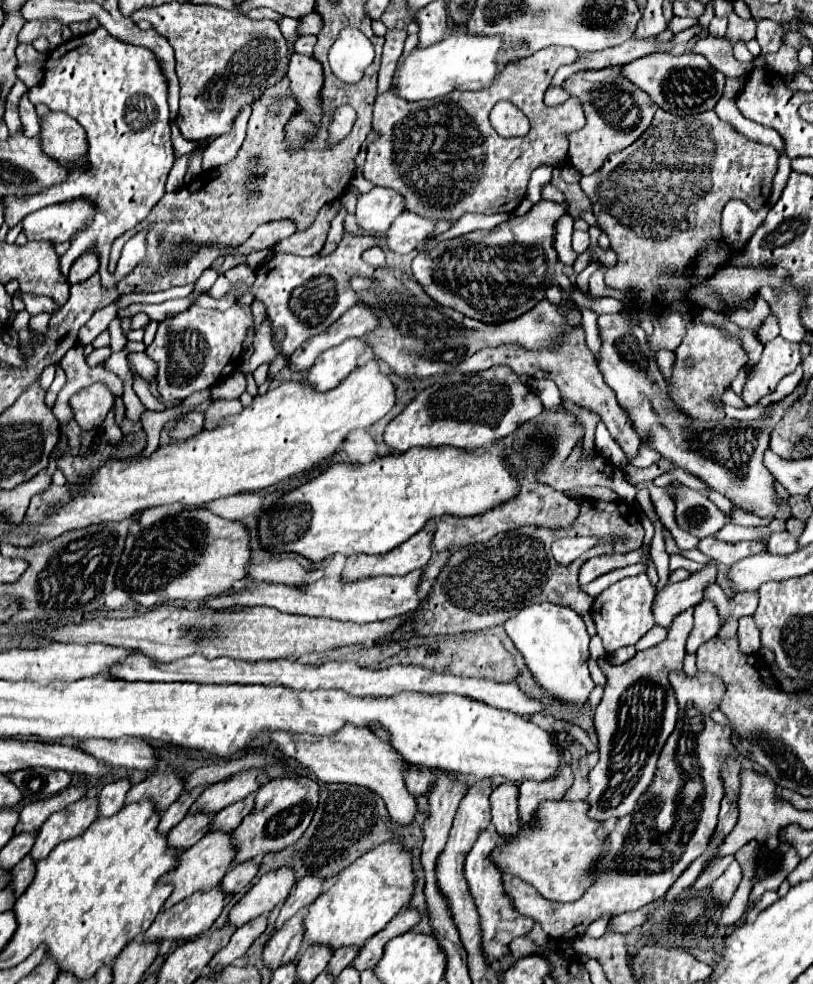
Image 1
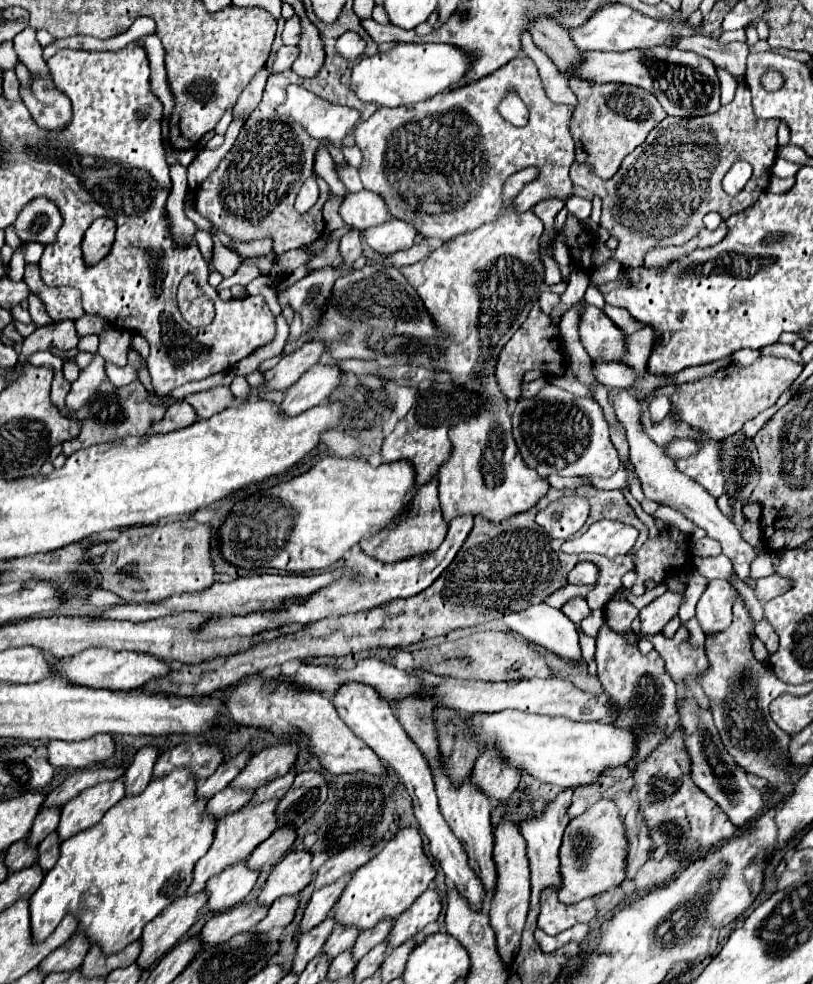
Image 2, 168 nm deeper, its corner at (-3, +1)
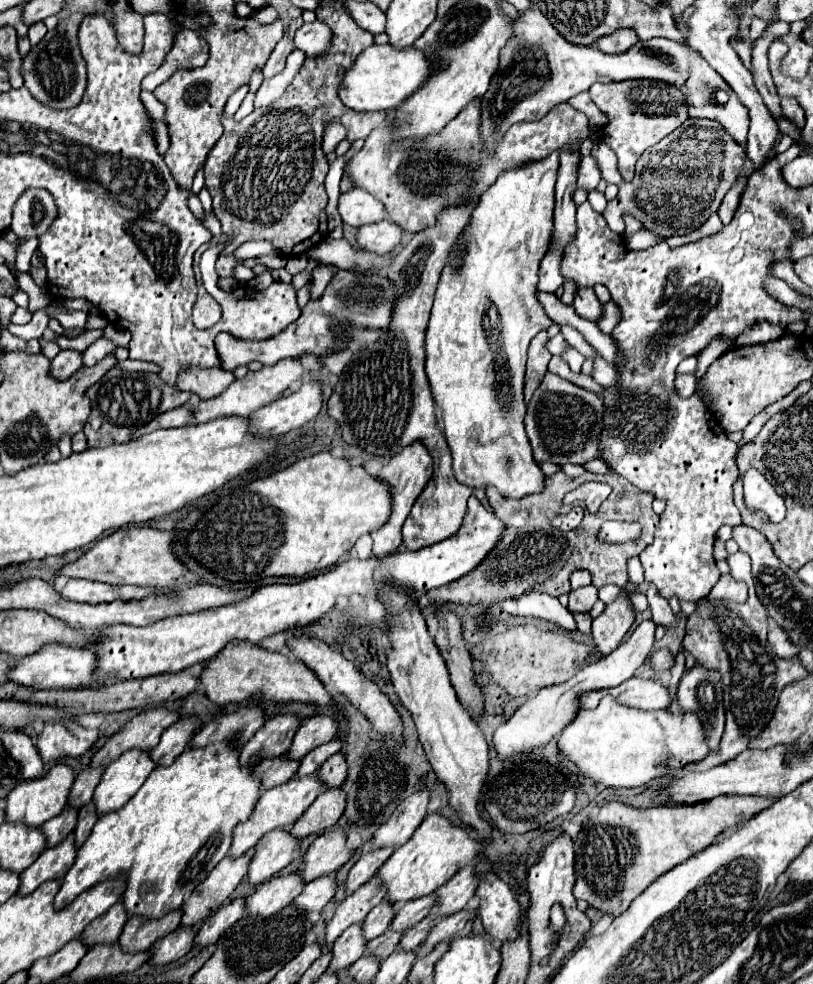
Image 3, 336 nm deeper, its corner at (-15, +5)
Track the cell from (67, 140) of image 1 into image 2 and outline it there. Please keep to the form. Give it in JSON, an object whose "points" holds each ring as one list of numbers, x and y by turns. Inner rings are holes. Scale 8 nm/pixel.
{"points":[[30,72,30,88,22,86,20,98,40,128,60,130,72,118,70,100,54,86,50,72,44,76]]}

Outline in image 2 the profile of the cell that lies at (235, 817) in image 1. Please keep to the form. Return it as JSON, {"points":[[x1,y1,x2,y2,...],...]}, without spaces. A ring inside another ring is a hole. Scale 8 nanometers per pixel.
{"points":[[292,770,292,772,276,778,276,780,272,780,270,784,264,784,262,788,256,790,256,794,254,794,254,798,250,800,250,804,262,804,262,802,266,802,266,800,270,800,270,798,282,798,282,796,288,792,288,788,292,786,294,776,296,776,296,772]]}

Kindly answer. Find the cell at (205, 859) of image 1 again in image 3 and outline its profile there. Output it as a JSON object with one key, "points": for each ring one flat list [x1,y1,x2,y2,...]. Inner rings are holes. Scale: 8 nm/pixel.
{"points":[[314,774,314,776,304,776,300,780,290,780,282,786,276,786,272,790,262,792,262,796,258,798,258,802,252,810,252,816,248,816,246,822,242,822,234,828,230,856,232,858,244,856,250,848,256,846,256,842,260,840,260,836,264,836,264,832,270,832,270,830,276,830,276,828,282,828,282,830,290,828,304,814,304,810,316,800,318,792,322,792,322,790,324,790,324,786,316,780,316,774]]}

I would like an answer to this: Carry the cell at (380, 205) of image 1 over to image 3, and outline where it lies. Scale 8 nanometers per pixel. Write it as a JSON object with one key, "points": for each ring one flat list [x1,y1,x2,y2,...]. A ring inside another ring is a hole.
{"points":[[352,188,344,194,340,194,338,212,344,220,344,224,350,226,362,226,372,224,378,220,384,220,384,204,376,200,368,190,364,188]]}

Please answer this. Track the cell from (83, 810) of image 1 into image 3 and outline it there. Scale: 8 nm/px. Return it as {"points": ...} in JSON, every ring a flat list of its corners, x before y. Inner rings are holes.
{"points":[[124,752,116,762,112,762,104,770,94,790,92,800,96,804,96,814,102,816,112,810,120,810,140,790,140,786,154,768,156,766,148,752]]}

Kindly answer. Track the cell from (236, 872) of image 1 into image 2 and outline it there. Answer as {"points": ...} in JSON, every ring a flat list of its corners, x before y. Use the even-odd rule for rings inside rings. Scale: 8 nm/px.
{"points":[[278,828,268,840,264,840,248,858,252,870,264,870,284,858,296,840,296,828]]}

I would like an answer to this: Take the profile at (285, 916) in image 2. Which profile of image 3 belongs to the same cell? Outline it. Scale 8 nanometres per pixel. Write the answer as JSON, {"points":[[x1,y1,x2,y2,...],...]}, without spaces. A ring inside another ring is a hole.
{"points":[[322,876,304,886,302,894,294,898,294,906,306,912,320,912,334,896,334,890,336,890,334,876]]}

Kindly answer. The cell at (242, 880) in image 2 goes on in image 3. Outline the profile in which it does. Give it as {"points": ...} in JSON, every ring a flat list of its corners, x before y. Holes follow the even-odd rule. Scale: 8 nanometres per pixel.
{"points":[[272,830,260,838,252,848,248,872,244,880,250,886,258,886,278,874,292,862,292,852,300,842,290,836,288,830]]}

